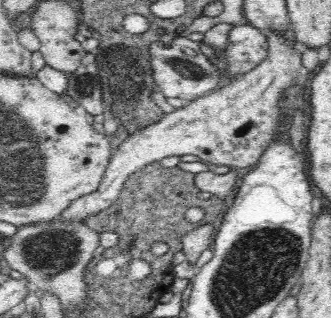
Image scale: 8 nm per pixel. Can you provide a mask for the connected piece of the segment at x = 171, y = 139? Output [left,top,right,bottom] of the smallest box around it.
[61,33,302,220]

